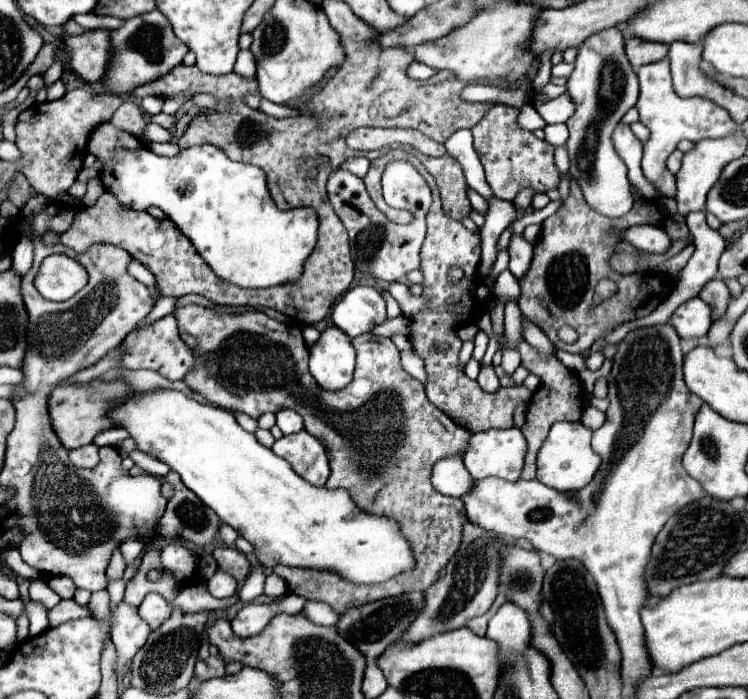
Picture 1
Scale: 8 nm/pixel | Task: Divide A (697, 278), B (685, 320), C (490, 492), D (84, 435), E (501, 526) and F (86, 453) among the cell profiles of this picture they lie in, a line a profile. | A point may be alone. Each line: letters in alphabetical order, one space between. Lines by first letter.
A
B
C E
D
F

